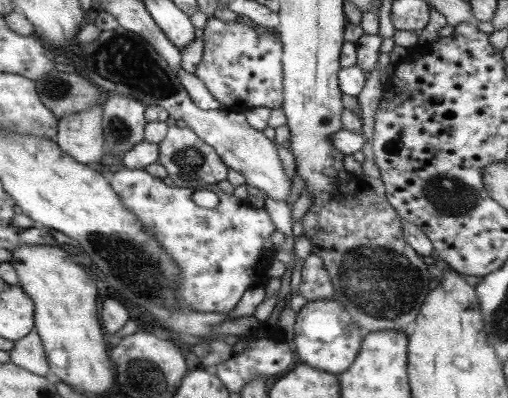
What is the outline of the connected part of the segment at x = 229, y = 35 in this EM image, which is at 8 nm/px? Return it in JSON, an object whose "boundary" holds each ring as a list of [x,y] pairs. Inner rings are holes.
{"boundary":[[[215,17],[207,19],[202,37],[204,55],[194,75],[204,82],[214,99],[222,103],[223,109],[243,114],[244,111],[256,107],[266,107],[271,111],[283,107],[282,95],[285,93],[282,93],[282,65],[284,63],[280,63],[280,57],[283,57],[284,45],[280,43],[277,29],[274,30],[276,33],[270,35],[268,28],[250,27],[249,24],[239,20],[225,22]]]}

